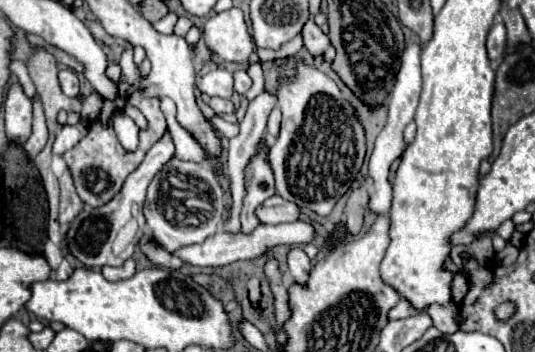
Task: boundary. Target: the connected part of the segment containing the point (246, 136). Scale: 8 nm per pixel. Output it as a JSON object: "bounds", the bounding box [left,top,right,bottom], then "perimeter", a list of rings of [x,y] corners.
{"bounds":[224,92,276,234],"perimeter":[[[262,92],[256,100],[250,102],[248,112],[240,124],[240,134],[236,138],[230,138],[230,148],[228,148],[228,166],[226,166],[226,176],[230,180],[230,196],[232,196],[232,206],[224,218],[224,230],[230,234],[240,232],[240,208],[242,208],[242,200],[246,196],[246,186],[244,186],[244,168],[248,166],[248,162],[252,160],[252,156],[258,154],[258,144],[262,142],[264,134],[266,134],[266,122],[268,122],[268,114],[276,104],[276,96],[270,92]]]}

